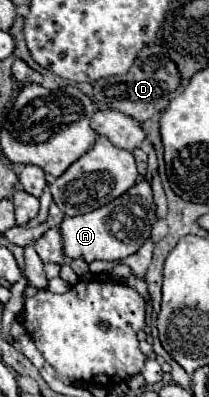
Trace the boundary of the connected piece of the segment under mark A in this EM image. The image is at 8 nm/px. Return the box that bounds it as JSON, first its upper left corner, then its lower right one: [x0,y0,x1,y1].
[61,180,157,264]

